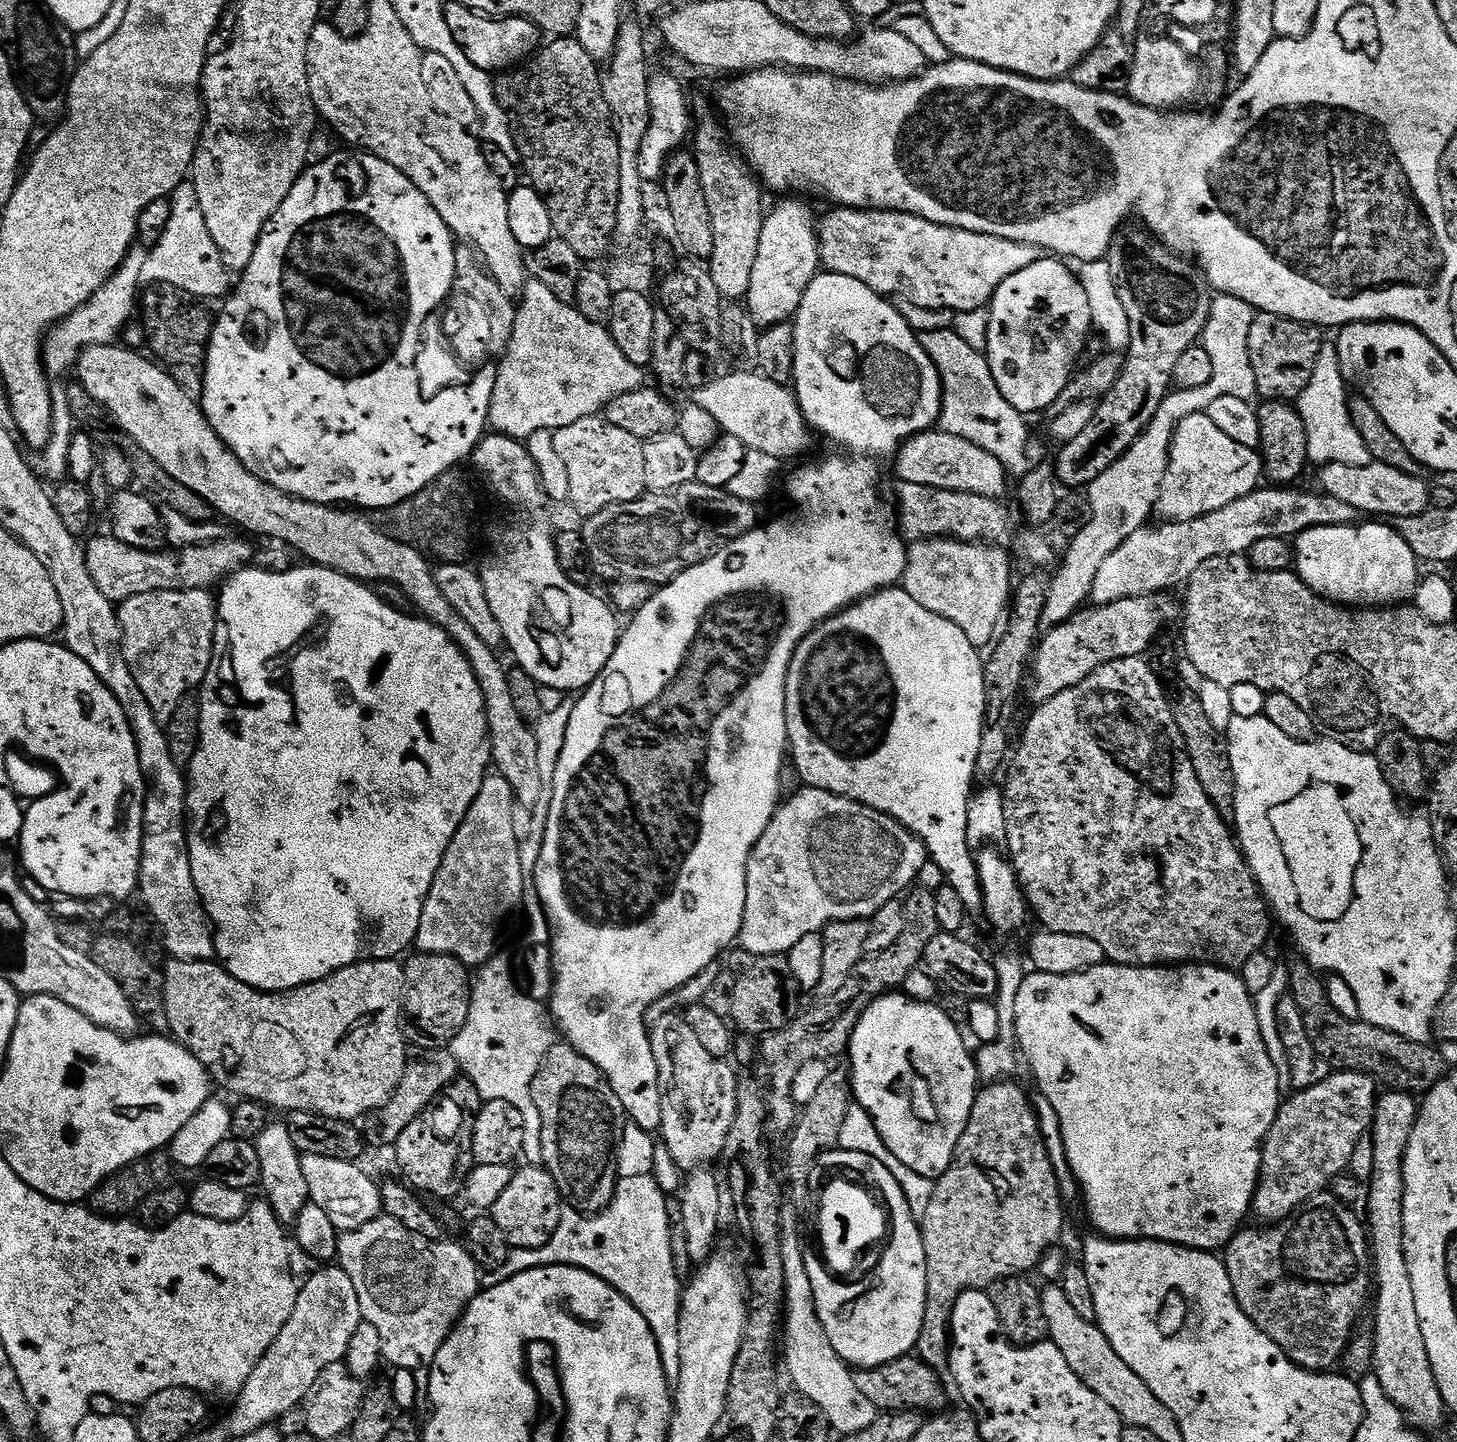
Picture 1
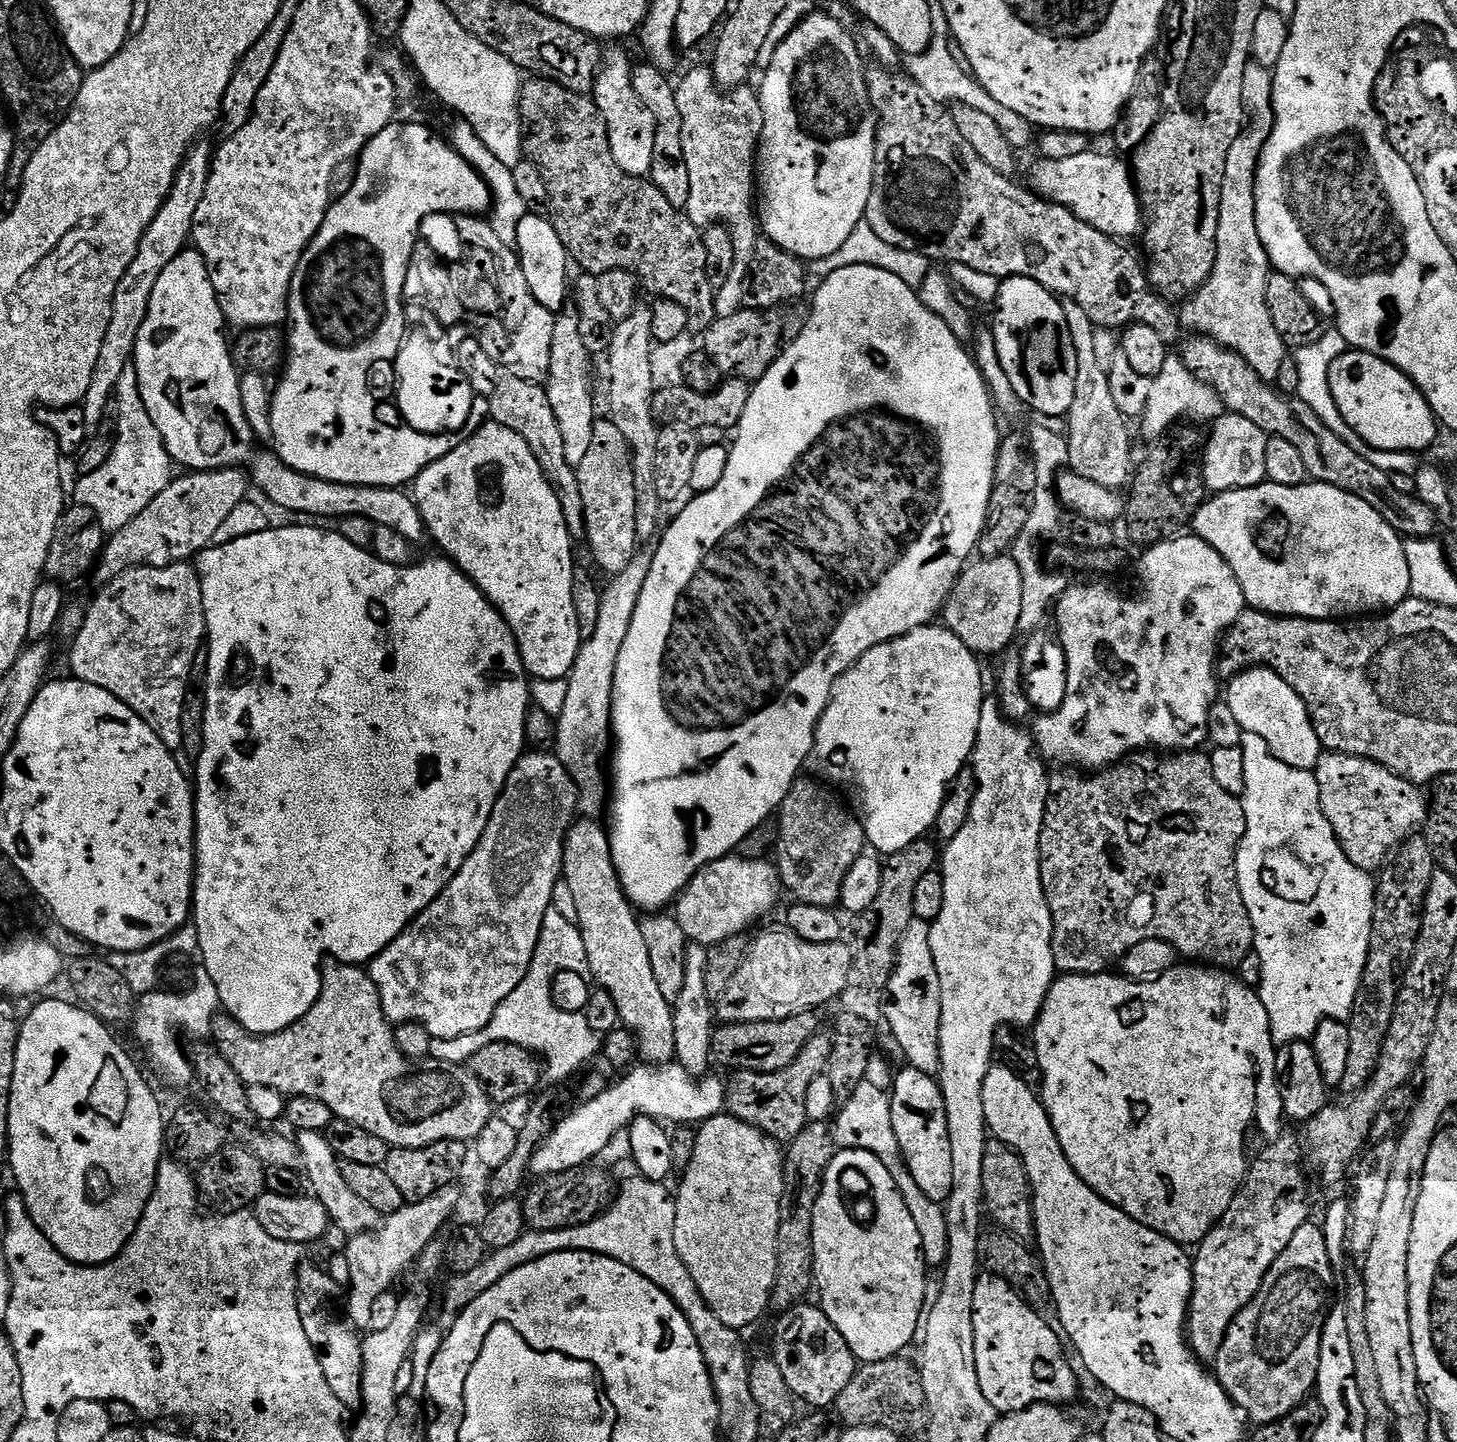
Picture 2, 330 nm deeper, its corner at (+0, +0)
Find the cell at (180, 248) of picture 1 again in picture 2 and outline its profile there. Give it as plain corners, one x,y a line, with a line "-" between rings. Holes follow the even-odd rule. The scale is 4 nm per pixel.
134,372
120,376
114,395
114,417
116,440
113,452
102,468
77,479
73,499
76,504
94,510
106,534
116,532
137,517
174,478
174,461
165,450
157,424
146,410

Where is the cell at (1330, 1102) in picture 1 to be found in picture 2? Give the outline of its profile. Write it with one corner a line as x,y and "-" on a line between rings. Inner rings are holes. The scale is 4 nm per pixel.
1281,1134
1271,1141
1272,1145
1261,1154
1257,1160
1251,1161
1248,1175
1244,1177
1243,1184
1240,1185
1236,1192
1234,1202
1230,1202
1230,1206
1222,1214
1222,1218
1215,1226
1206,1234
1206,1238
1200,1241
1194,1252
1192,1262
1192,1277
1194,1278
1194,1286
1192,1287
1192,1300
1188,1304
1188,1326
1186,1335
1188,1337
1188,1345
1192,1347
1192,1353
1195,1354
1197,1360
1201,1362
1215,1361
1218,1350
1222,1350
1222,1342
1226,1338
1226,1334
1230,1330
1230,1326
1234,1322
1234,1318
1238,1318
1238,1314
1248,1303
1255,1298
1258,1290
1262,1286
1262,1282
1266,1278
1266,1274
1270,1270
1270,1266
1274,1266
1274,1262
1278,1258
1278,1254
1282,1254
1282,1250
1286,1250
1286,1246
1290,1246
1290,1238
1294,1238
1294,1234
1298,1234
1298,1230
1304,1224
1309,1223
1312,1208
1308,1205
1308,1176
1304,1173
1305,1165
1302,1163
1302,1140
1299,1135
1287,1136

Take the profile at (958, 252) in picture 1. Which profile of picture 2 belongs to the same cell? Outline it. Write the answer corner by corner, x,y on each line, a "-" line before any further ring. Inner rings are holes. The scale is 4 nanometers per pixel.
1097,150
1063,158
1058,161
1038,159
1032,168
1031,187
1043,199
1070,209
1082,222
1094,226
1102,234
1125,238
1141,231
1146,224
1146,213
1138,195
1131,167

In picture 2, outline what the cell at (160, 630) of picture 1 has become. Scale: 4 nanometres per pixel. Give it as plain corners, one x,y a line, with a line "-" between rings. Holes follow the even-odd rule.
188,562
161,568
132,568
99,590
101,592
89,606
88,613
83,613
80,628
71,641
71,675
82,682
90,682
90,686
110,690
114,698
130,706
130,710
134,710
134,714
138,714
138,718
142,718
142,722
146,722
146,726
150,726
150,730
162,738
173,754
179,753
184,746
182,710
190,691
188,679
192,676
196,655
199,652
201,655
205,647
208,631
200,573

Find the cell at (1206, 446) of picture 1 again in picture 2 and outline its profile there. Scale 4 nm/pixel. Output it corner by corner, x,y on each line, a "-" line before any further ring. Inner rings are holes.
1225,414
1212,421
1212,433
1206,436
1202,448
1202,467
1204,470
1204,487
1209,493
1219,494
1253,488
1266,480
1266,442
1268,435
1250,418
1235,414

